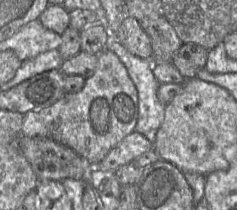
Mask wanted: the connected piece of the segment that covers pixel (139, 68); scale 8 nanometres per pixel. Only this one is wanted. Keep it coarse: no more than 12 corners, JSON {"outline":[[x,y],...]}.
{"outline":[[114,37],[105,50],[125,65],[138,91],[135,131],[154,146],[165,105],[151,60],[129,53]]}

